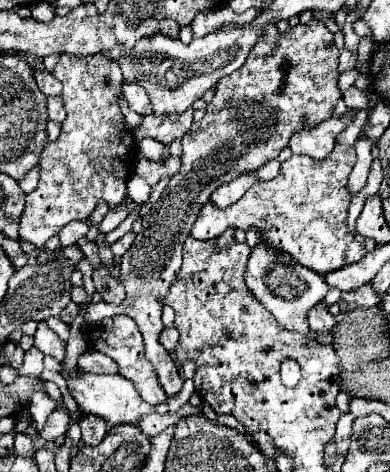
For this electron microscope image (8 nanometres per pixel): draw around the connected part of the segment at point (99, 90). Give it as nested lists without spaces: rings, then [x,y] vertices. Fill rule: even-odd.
[[[61,54],[53,68],[53,76],[63,84],[61,98],[67,110],[67,118],[61,122],[59,138],[55,142],[49,142],[43,148],[43,154],[39,160],[41,180],[39,180],[39,186],[25,196],[25,212],[21,216],[21,226],[19,226],[19,240],[31,242],[37,248],[43,246],[65,224],[73,220],[87,220],[95,204],[107,202],[109,206],[115,206],[123,202],[125,184],[133,174],[133,158],[137,154],[133,132],[127,126],[119,106],[123,100],[123,94],[121,94],[123,74],[117,60],[113,60],[109,54],[91,54],[91,56]]]

